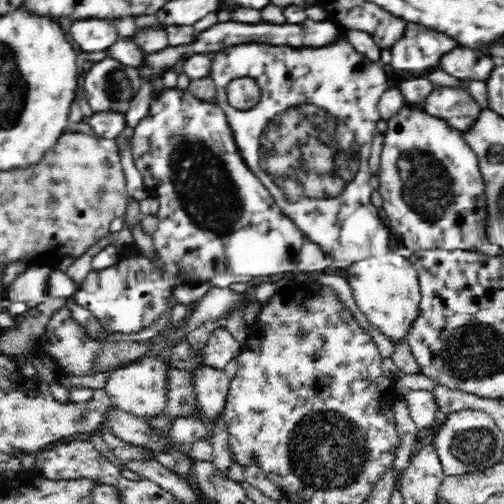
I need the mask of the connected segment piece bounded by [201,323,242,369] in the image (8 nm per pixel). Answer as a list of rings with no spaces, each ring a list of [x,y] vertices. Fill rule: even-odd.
[[[220,323],[217,329],[209,336],[201,356],[203,356],[205,364],[208,366],[223,369],[230,360],[237,358],[241,350],[241,343]]]

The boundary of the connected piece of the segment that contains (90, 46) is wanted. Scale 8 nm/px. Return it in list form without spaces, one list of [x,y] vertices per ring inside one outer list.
[[[86,19],[73,21],[68,34],[78,44],[80,52],[101,52],[120,39],[115,30],[112,21]]]

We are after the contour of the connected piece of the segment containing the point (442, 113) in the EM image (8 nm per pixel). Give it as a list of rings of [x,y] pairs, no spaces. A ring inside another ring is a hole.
[[[434,88],[422,104],[419,106],[423,112],[446,121],[450,128],[462,133],[471,129],[483,109],[464,88]]]

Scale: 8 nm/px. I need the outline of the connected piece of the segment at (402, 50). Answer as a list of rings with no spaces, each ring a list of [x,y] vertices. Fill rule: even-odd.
[[[406,21],[404,36],[390,46],[392,70],[426,72],[438,66],[442,54],[454,50],[456,46],[458,42],[450,36]]]

